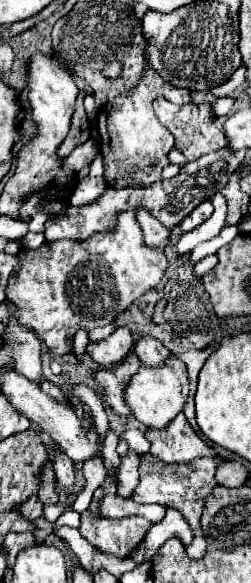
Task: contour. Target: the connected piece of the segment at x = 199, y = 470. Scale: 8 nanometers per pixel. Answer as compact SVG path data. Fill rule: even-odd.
M151 453L141 455L141 465L139 465L141 481L139 481L137 489L133 491L133 501L135 503L159 503L159 505L177 507L183 513L183 517L189 521L189 525L191 525L191 529L195 533L193 543L187 547L187 553L189 553L191 559L201 559L205 555L205 537L201 533L199 517L201 517L205 497L217 485L215 467L219 465L219 461L221 459L199 457L199 459L195 459L191 463L185 463L185 465L169 465L169 463L163 463L159 459L155 459Z

